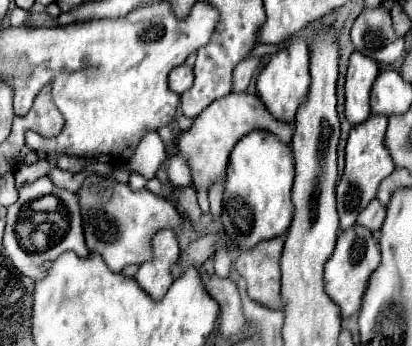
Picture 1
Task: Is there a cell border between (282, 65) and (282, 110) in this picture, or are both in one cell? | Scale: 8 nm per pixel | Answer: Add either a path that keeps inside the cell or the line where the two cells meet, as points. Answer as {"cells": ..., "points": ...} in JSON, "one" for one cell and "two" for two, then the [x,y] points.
{"cells":"one","points":[[280,96]]}

